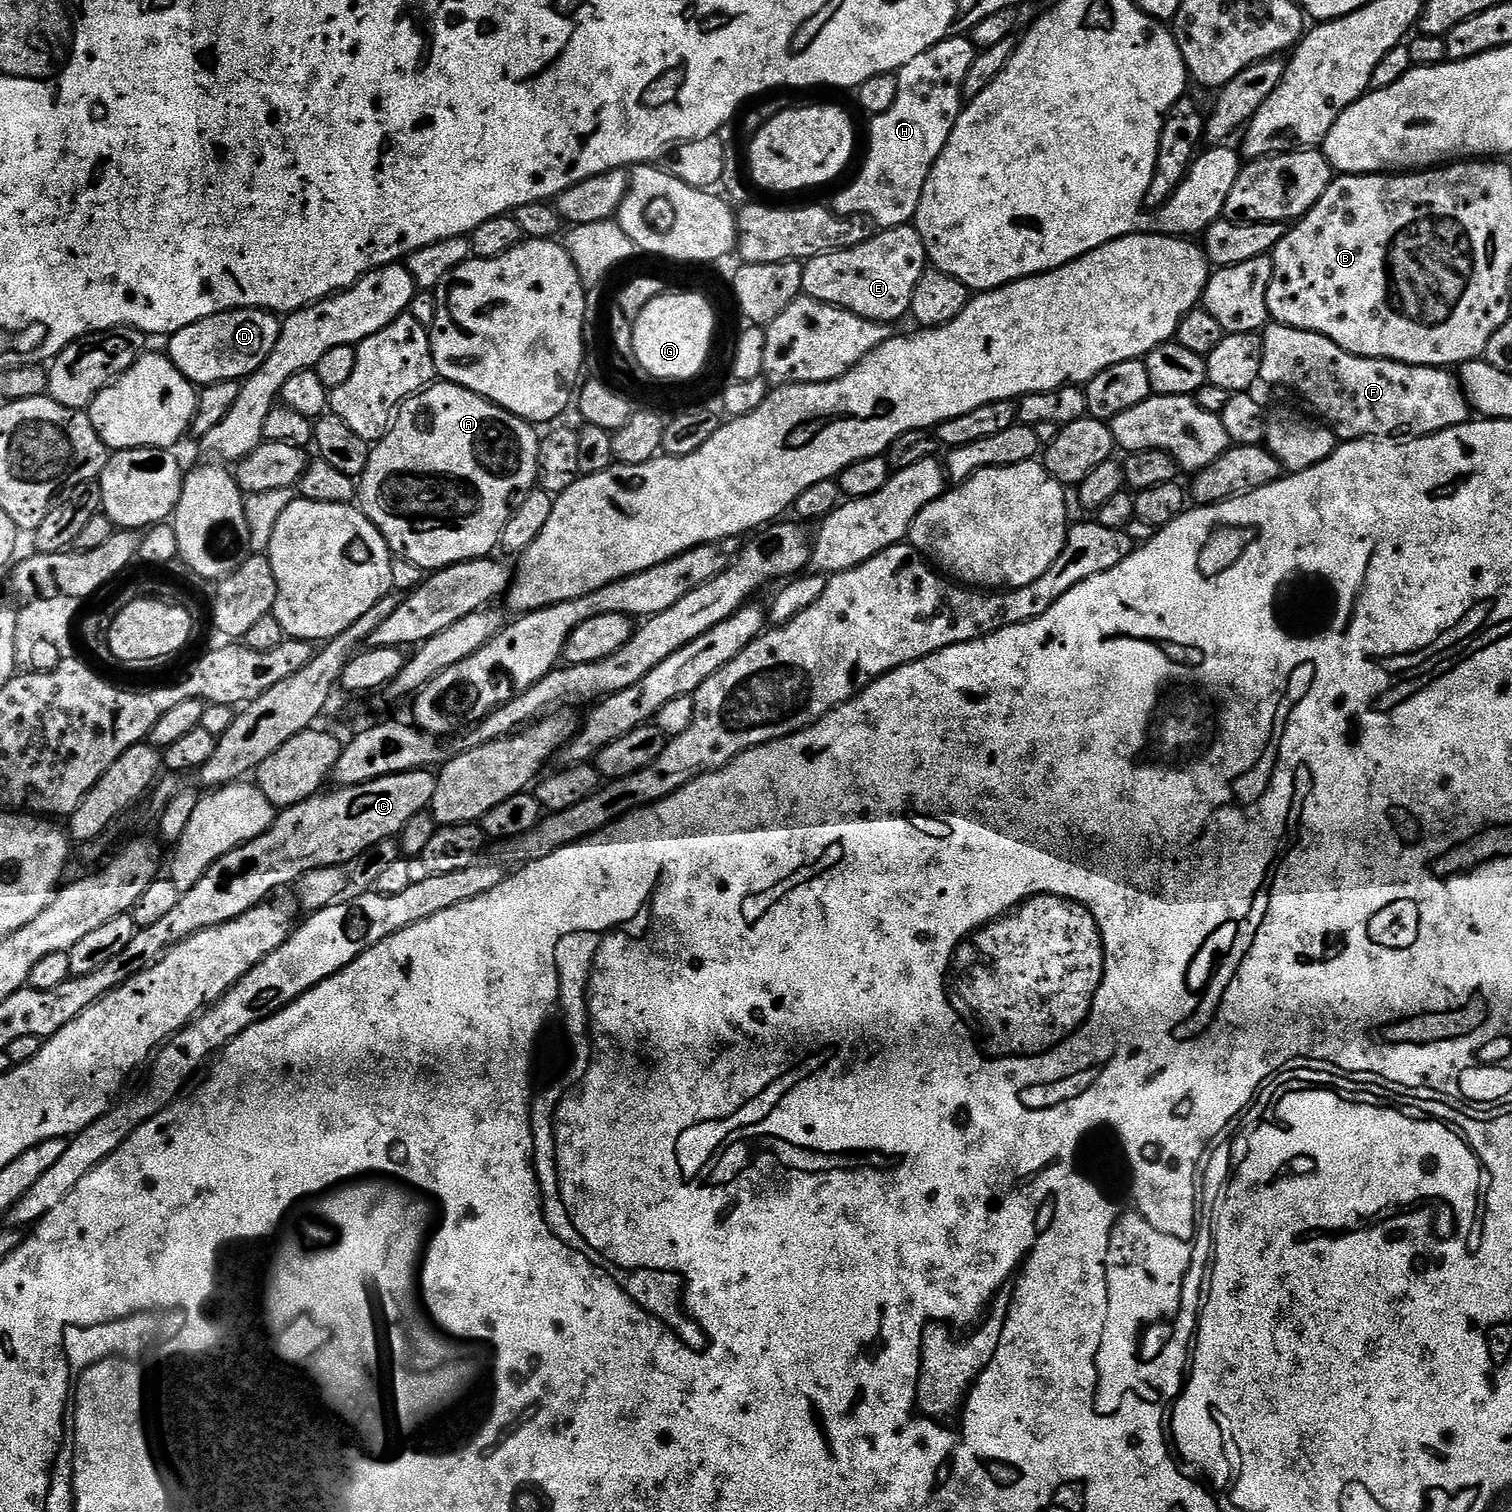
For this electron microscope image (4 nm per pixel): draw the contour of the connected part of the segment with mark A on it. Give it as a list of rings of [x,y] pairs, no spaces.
[[[433,383],[423,392],[409,396],[395,413],[392,427],[389,428],[386,435],[381,440],[375,441],[374,447],[368,453],[366,470],[358,477],[358,507],[366,514],[366,518],[370,518],[370,522],[374,522],[374,526],[388,543],[393,557],[406,562],[414,562],[414,566],[424,569],[425,573],[435,574],[455,564],[464,564],[468,560],[483,560],[491,557],[495,553],[492,551],[500,548],[502,530],[506,530],[506,526],[518,510],[518,506],[522,506],[522,502],[526,502],[528,495],[537,487],[541,437],[536,436],[536,432],[537,429],[527,420],[510,414],[505,408],[499,408],[485,396],[474,394],[457,384]]]

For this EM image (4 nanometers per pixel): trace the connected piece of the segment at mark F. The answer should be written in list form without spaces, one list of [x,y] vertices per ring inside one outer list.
[[[1275,322],[1269,323],[1263,329],[1262,335],[1264,341],[1261,381],[1272,388],[1285,388],[1286,391],[1301,396],[1317,412],[1315,415],[1336,435],[1337,441],[1432,436],[1469,419],[1470,405],[1464,395],[1464,389],[1460,387],[1457,373],[1448,368],[1431,368],[1421,364],[1403,364],[1397,360],[1355,356],[1342,350],[1342,346],[1330,342],[1330,338],[1322,334]]]

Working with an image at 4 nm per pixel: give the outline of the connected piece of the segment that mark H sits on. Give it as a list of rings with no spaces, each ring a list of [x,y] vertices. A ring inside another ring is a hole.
[[[967,35],[951,36],[938,42],[930,50],[918,54],[918,58],[910,58],[910,62],[906,62],[906,66],[902,66],[895,73],[898,98],[894,98],[894,106],[890,106],[886,114],[871,117],[872,125],[868,128],[868,157],[865,158],[864,169],[857,174],[856,181],[837,194],[834,208],[839,215],[862,216],[877,225],[880,223],[881,229],[899,228],[901,224],[907,224],[915,217],[922,190],[926,186],[926,178],[930,178],[934,162],[938,162],[946,142],[950,142],[950,134],[966,103],[966,74],[976,61],[977,55],[978,49]]]

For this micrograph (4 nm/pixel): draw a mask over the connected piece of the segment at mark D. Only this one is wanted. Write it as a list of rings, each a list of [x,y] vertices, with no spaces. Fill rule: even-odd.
[[[236,308],[233,312],[219,312],[210,318],[202,318],[182,330],[173,332],[167,337],[166,355],[168,361],[177,368],[191,384],[207,386],[217,384],[223,380],[243,381],[266,362],[270,350],[274,350],[274,342],[278,342],[281,321],[271,312],[265,312],[262,308]]]

